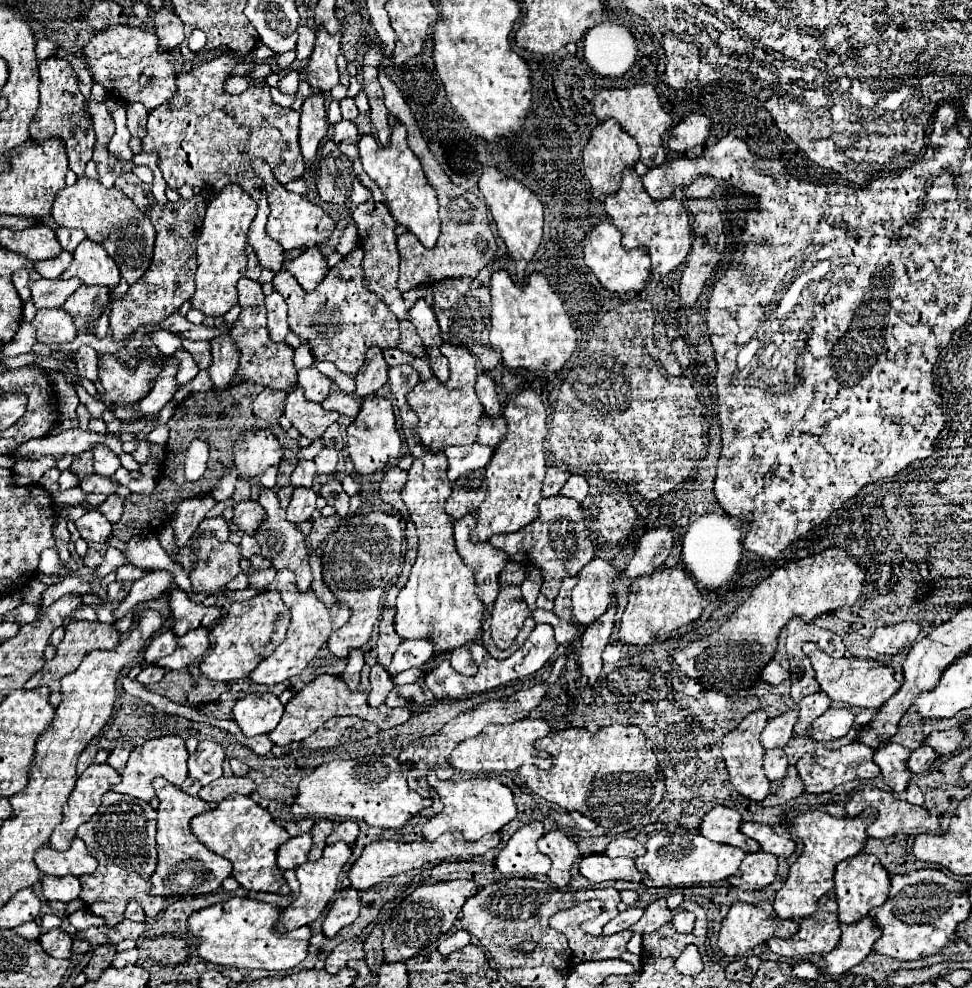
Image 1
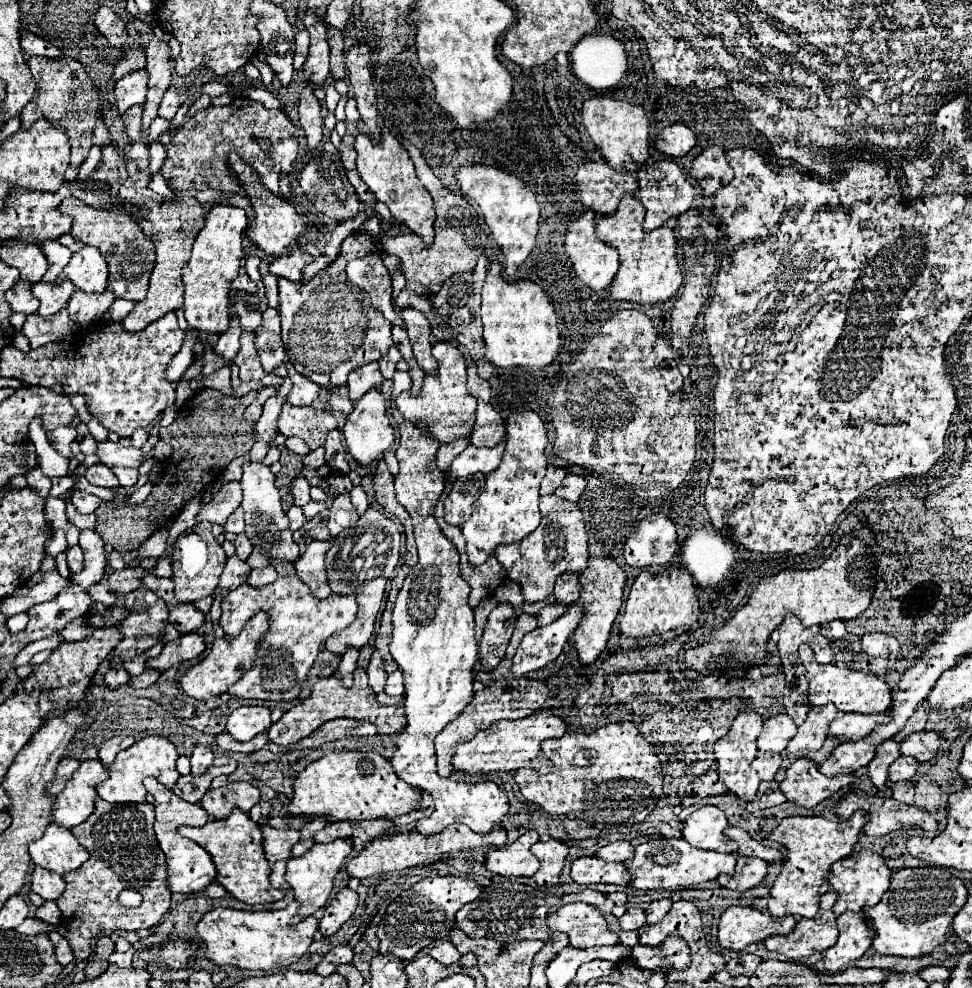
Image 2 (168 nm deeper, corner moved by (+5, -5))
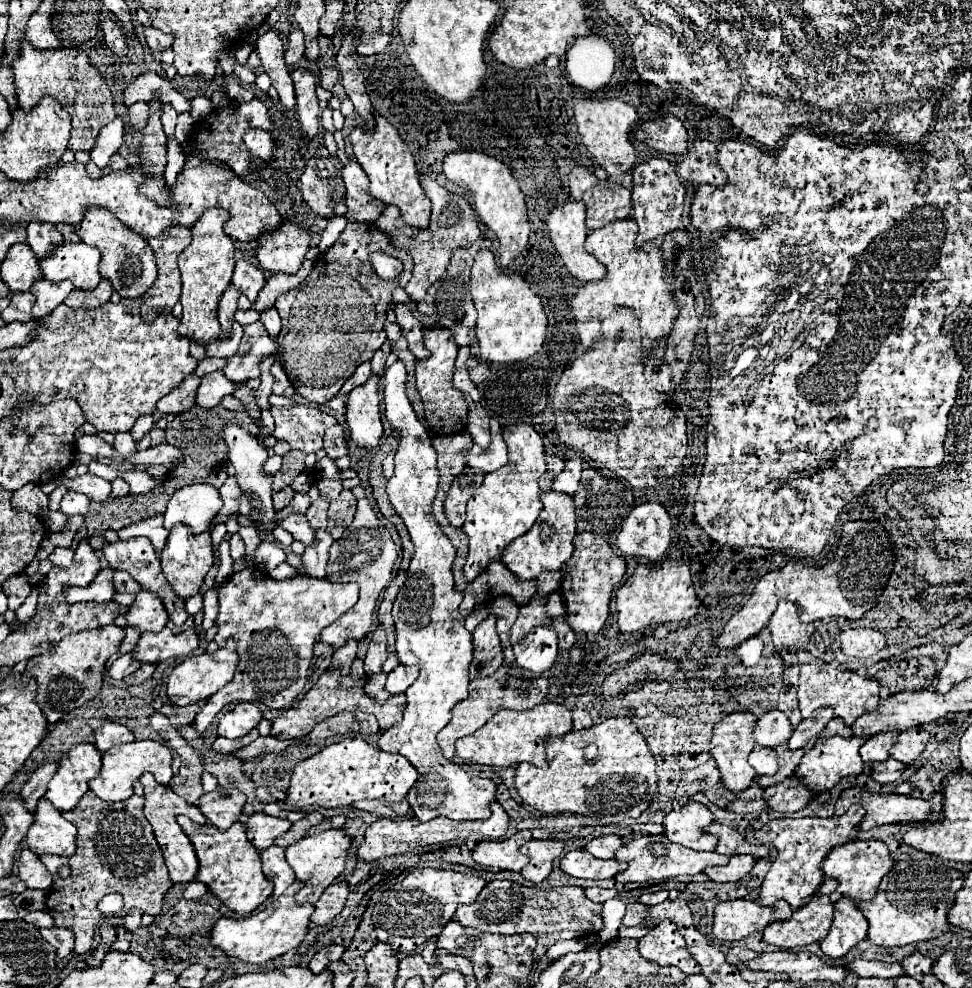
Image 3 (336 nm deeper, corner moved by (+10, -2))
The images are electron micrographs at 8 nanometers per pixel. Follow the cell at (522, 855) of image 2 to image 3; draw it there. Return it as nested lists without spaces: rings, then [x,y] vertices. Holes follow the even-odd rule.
[[[518,831],[508,839],[486,839],[474,847],[472,857],[484,867],[522,871],[528,865],[528,857],[520,853],[520,847],[530,839],[530,831]]]

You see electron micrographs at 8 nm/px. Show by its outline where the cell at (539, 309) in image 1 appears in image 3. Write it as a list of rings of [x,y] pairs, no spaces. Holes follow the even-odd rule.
[[[482,249],[476,255],[472,267],[472,301],[478,311],[476,335],[480,343],[482,361],[524,361],[542,349],[546,339],[548,319],[542,307],[540,297],[530,289],[530,285],[520,275],[506,275],[496,269],[494,255],[488,249]]]

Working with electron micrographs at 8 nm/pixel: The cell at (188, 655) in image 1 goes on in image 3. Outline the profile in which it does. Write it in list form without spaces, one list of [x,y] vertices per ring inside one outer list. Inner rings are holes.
[[[164,627],[160,633],[142,633],[134,657],[142,663],[162,663],[170,657],[190,657],[198,649],[198,635],[194,629],[180,633]]]

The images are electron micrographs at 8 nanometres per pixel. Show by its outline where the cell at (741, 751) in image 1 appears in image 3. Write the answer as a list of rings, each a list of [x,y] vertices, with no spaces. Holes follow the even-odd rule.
[[[730,713],[720,723],[714,725],[714,737],[710,741],[710,755],[714,757],[720,769],[724,787],[730,789],[732,793],[746,791],[756,777],[756,771],[748,765],[748,753],[754,749],[754,737],[752,737],[754,725],[756,725],[756,717],[752,713]]]

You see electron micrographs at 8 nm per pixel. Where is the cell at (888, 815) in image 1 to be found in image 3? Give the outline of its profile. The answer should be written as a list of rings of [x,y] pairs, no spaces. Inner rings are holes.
[[[866,793],[856,797],[840,797],[836,801],[836,815],[846,813],[852,803],[862,803],[866,815],[860,823],[862,831],[886,823],[924,823],[930,815],[930,805],[924,799],[914,799],[898,793]]]

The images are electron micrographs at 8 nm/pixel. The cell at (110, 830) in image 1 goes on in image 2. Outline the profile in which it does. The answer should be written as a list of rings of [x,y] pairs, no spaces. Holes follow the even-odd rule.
[[[95,800],[93,814],[71,828],[73,836],[87,848],[89,860],[63,876],[67,888],[57,900],[63,914],[61,926],[67,930],[74,957],[87,960],[89,940],[115,930],[141,930],[161,922],[171,906],[171,890],[167,886],[167,864],[153,832],[153,804],[111,804]],[[131,888],[141,892],[143,904],[125,908],[117,902],[121,890]]]

